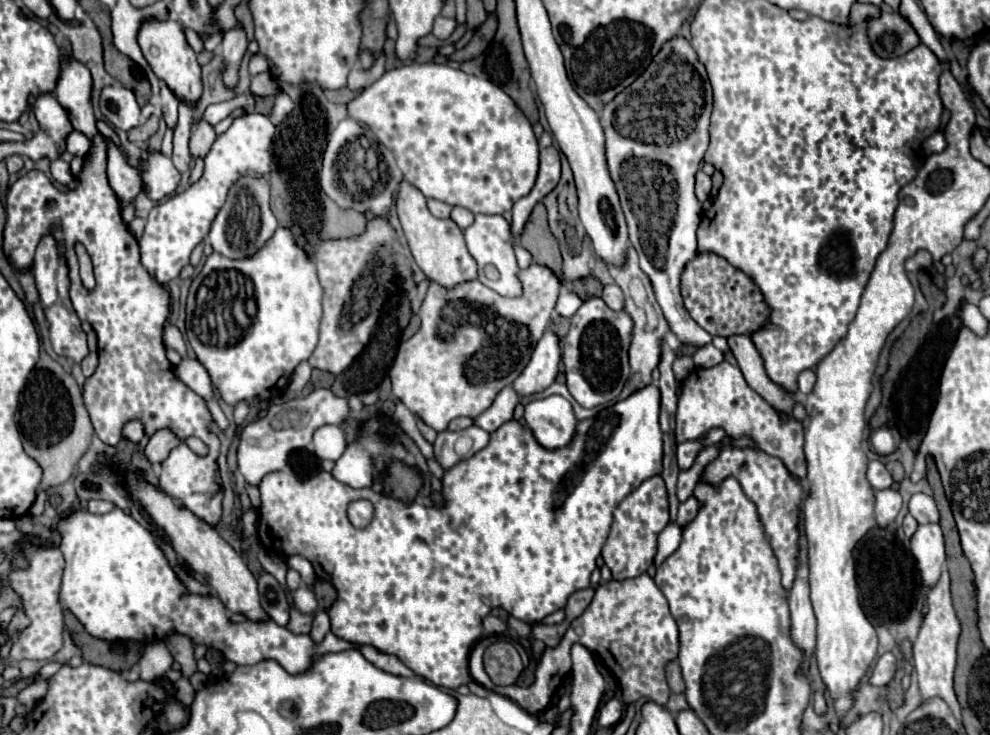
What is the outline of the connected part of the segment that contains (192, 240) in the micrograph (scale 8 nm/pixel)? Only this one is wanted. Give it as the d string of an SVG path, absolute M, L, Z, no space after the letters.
M248 113L246 117L236 119L228 131L218 135L210 153L204 157L204 173L192 183L186 191L172 195L168 201L158 203L148 219L144 235L140 237L140 253L142 265L162 283L176 279L182 267L188 265L190 253L198 243L202 243L210 231L212 219L218 215L224 205L230 187L244 175L270 175L270 145L274 139L274 125L268 117L258 113Z

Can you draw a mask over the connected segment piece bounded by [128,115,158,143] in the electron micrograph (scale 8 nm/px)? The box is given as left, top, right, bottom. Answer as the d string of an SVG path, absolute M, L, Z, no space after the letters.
M152 115L144 125L138 125L134 129L130 129L128 139L134 141L134 143L142 143L142 141L148 141L156 131L158 131L158 117Z

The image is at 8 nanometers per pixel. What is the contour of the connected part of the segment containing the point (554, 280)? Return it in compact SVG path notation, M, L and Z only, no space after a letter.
M532 263L528 269L518 271L518 279L524 287L524 293L520 297L502 297L490 287L482 285L478 279L460 283L452 289L440 287L440 283L430 283L426 299L418 311L418 317L422 321L420 329L408 341L400 343L394 365L390 369L390 377L392 397L402 401L434 431L446 431L448 423L456 417L478 417L480 413L484 413L492 405L500 389L510 385L528 365L536 343L550 323L562 289L562 281L552 273L552 269L538 263Z

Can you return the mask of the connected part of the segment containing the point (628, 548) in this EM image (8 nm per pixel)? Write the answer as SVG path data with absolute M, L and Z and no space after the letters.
M660 475L644 481L636 491L632 491L616 509L614 521L606 545L602 547L602 559L612 571L612 579L622 581L646 573L656 555L658 533L668 525L668 491Z

